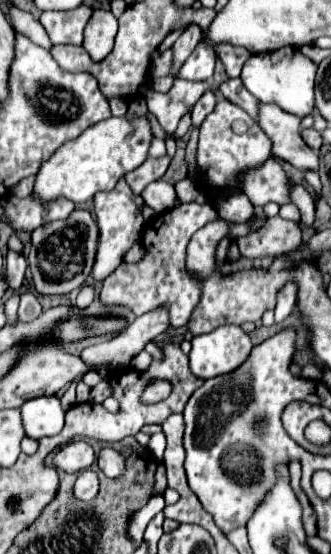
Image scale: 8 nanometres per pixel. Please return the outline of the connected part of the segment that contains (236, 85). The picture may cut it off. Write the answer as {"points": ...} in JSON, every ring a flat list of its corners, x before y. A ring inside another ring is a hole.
{"points":[[239,78,227,80,225,84,221,84,219,90,221,90,221,94,223,94,229,102,237,104,237,106,243,108,251,118,257,120,257,116,259,116,259,102,255,100,255,96,251,96,251,92,247,92,247,88,243,88,243,82,241,82]]}

